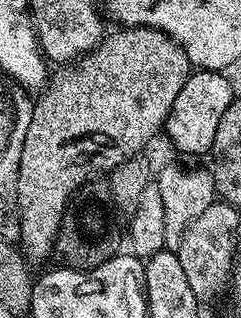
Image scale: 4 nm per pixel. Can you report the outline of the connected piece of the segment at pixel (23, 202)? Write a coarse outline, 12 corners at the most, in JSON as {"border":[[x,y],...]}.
{"border":[[149,25],[57,68],[18,167],[18,245],[139,157],[194,72]]}

